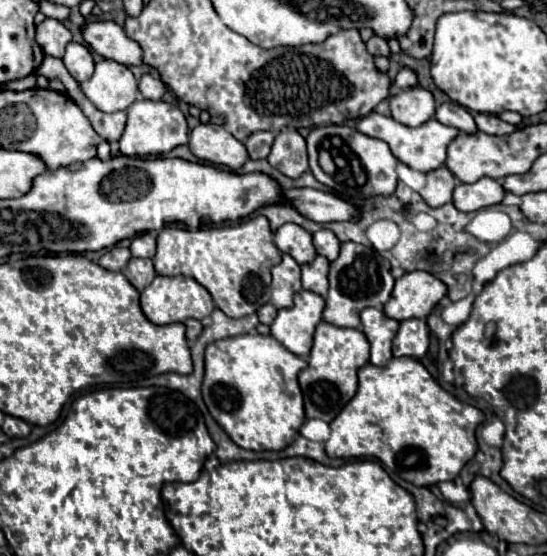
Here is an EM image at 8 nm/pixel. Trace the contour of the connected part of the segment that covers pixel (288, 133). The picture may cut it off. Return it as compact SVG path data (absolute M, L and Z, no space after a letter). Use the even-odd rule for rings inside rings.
M284 128L276 134L268 162L290 178L298 178L308 170L308 154L304 150L304 138L294 128Z

